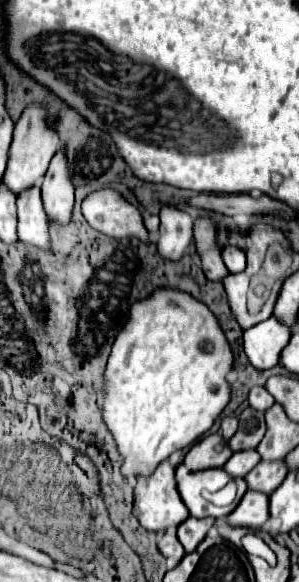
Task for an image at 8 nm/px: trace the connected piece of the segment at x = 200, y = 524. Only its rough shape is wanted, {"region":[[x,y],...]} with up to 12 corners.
{"region":[[189,516],[177,536],[185,552],[197,548],[215,524],[213,518]]}

